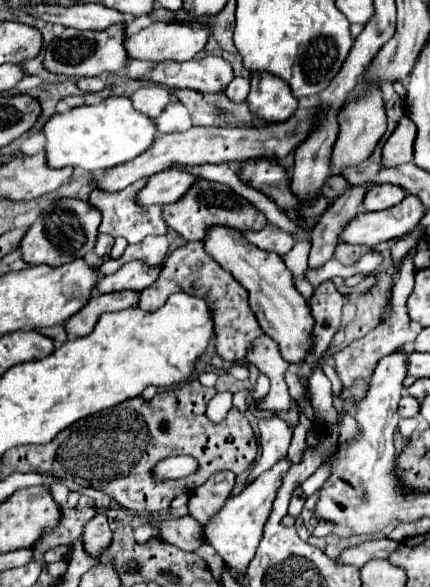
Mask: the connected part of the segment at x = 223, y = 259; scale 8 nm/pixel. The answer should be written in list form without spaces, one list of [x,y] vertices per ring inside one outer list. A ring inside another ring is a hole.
[[[214,226],[208,230],[204,248],[214,260],[218,260],[218,264],[224,270],[228,270],[248,290],[250,308],[256,314],[260,328],[270,338],[278,340],[284,360],[290,364],[304,360],[312,348],[310,330],[314,326],[314,318],[310,314],[308,302],[296,290],[296,286],[292,282],[292,272],[286,268],[284,260],[274,252],[266,252],[266,250],[260,250],[258,246],[250,244],[236,230],[222,228],[222,226],[220,228]]]

